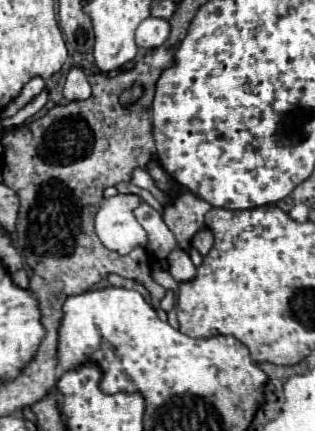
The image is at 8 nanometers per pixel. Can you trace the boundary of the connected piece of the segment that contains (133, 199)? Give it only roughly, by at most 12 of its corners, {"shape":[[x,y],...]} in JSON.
{"shape":[[124,193],[100,201],[96,235],[126,255],[148,245],[134,217],[144,199]]}

